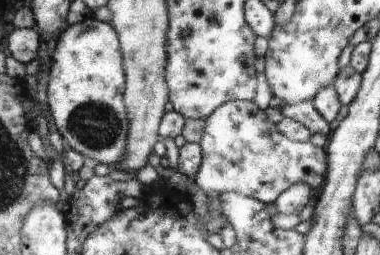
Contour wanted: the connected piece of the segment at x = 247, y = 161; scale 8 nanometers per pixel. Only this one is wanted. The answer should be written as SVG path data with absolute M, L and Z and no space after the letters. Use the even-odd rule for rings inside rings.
M230 100L218 106L214 114L206 120L206 125L200 140L202 162L194 182L209 196L222 192L237 192L263 204L274 204L278 197L294 187L295 184L307 184L316 194L326 183L326 149L313 146L311 142L292 141L283 136L277 125L261 110L255 101Z

